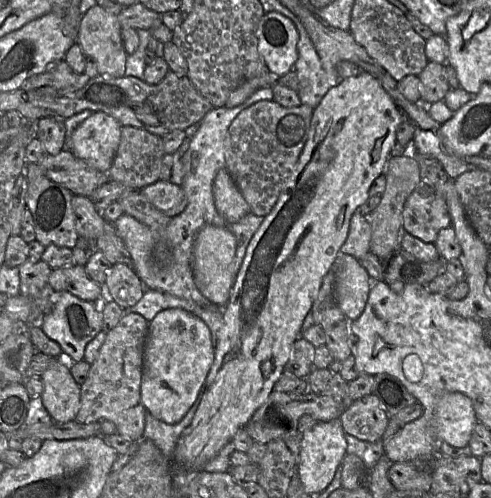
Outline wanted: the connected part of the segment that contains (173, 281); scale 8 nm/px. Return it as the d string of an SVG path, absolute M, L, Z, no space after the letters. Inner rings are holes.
M272 87L257 90L244 103L234 108L213 107L200 122L200 128L193 136L189 150L182 157L185 176L181 186L187 196L188 204L183 212L171 218L164 230L163 240L158 232L152 231L127 213L123 213L114 223L111 223L130 254L132 269L146 289L169 293L200 306L215 306L197 288L192 272L194 240L197 233L207 225L225 228L235 236L236 253L233 260L233 274L237 275L247 246L264 217L249 212L236 223L227 222L215 207L213 182L218 171L226 168L225 138L230 124L242 110L261 100L273 100Z

